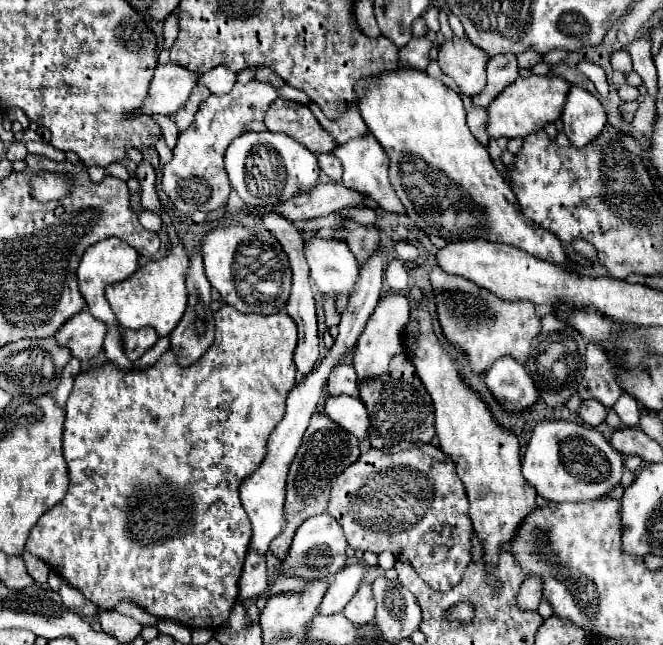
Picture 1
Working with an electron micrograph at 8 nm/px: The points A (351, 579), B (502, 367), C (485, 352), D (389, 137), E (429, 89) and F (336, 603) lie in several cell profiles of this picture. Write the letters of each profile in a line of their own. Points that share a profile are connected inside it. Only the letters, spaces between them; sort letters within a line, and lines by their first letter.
A F
B
C
D E

